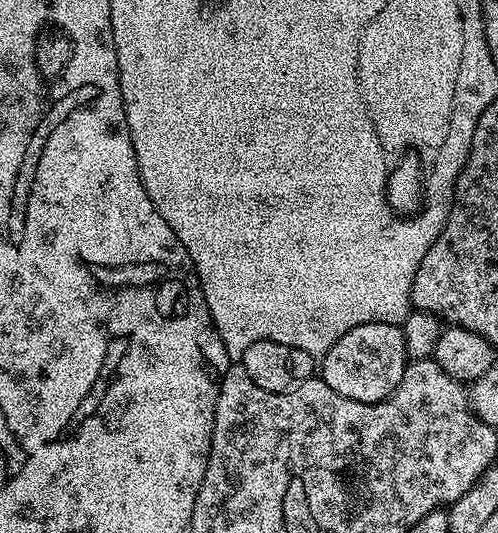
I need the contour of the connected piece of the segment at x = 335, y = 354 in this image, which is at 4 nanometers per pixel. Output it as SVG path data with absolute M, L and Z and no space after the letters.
M364 323L337 340L320 360L320 376L338 394L353 401L375 404L386 400L399 385L408 357L401 327L390 323Z

